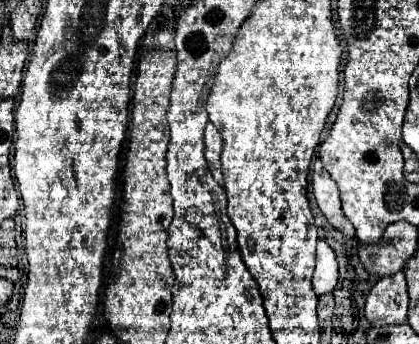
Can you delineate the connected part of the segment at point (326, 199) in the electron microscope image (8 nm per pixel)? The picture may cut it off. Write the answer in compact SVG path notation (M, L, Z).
M319 157L313 161L313 193L317 199L319 209L323 211L323 215L327 217L327 221L339 229L341 233L353 237L355 229L351 225L351 221L343 215L341 211L341 195L339 195L339 187L337 183L331 179L331 175L323 169L323 163L319 161Z

